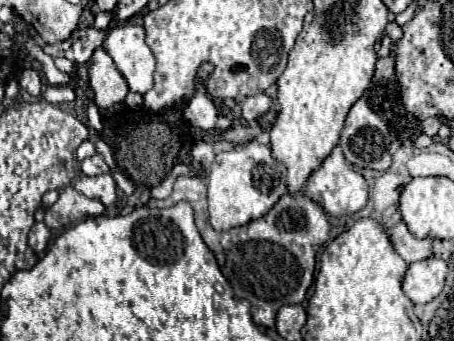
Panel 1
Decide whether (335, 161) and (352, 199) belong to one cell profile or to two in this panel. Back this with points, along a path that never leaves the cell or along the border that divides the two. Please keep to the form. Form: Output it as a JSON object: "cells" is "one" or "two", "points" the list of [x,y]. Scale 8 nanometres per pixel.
{"cells":"one","points":[[355,187]]}

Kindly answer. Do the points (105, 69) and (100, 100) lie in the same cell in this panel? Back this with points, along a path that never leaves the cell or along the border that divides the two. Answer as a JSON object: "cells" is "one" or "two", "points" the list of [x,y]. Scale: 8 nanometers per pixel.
{"cells":"one","points":[[99,89]]}

